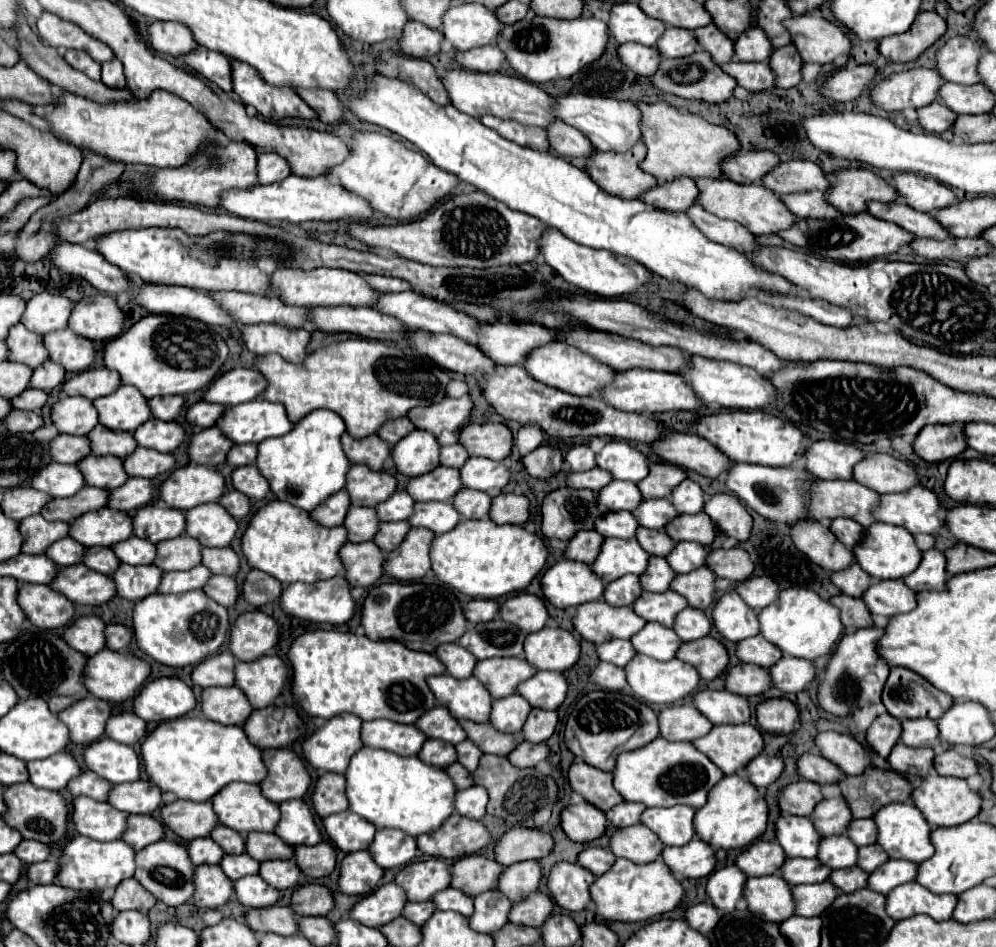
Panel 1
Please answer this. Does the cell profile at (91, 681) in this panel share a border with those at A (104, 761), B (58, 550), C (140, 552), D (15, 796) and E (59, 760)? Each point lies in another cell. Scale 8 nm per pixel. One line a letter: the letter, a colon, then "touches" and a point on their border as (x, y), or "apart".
A: apart
B: apart
C: apart
D: apart
E: apart

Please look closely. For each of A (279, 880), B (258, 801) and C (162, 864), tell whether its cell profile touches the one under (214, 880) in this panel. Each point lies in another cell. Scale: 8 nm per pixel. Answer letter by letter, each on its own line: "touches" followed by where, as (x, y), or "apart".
A: apart
B: apart
C: touches (194, 885)

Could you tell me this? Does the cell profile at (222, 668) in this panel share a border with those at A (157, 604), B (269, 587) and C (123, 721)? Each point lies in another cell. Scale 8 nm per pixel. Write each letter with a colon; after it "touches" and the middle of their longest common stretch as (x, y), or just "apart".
A: touches (208, 656)
B: apart
C: apart

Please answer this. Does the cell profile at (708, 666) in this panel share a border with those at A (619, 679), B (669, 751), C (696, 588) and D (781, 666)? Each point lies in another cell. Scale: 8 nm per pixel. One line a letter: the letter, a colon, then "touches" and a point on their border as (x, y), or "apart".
A: apart
B: apart
C: apart
D: apart

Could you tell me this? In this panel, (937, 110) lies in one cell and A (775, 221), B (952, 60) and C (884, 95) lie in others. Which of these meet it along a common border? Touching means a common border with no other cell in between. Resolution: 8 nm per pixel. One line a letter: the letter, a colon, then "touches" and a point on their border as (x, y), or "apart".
A: apart
B: apart
C: touches (927, 104)

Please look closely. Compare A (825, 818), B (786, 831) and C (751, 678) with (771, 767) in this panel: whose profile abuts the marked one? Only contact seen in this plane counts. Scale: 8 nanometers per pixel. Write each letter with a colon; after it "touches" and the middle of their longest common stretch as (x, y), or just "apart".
A: apart
B: apart
C: apart

